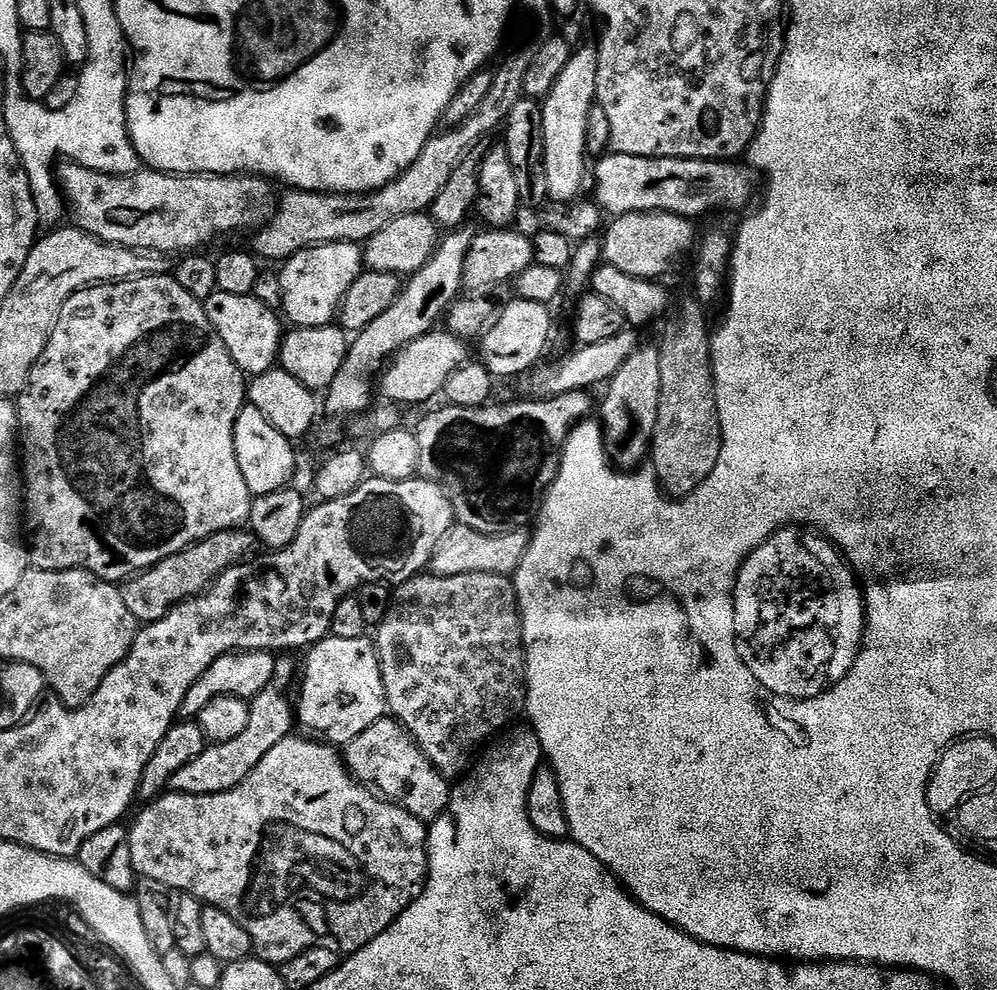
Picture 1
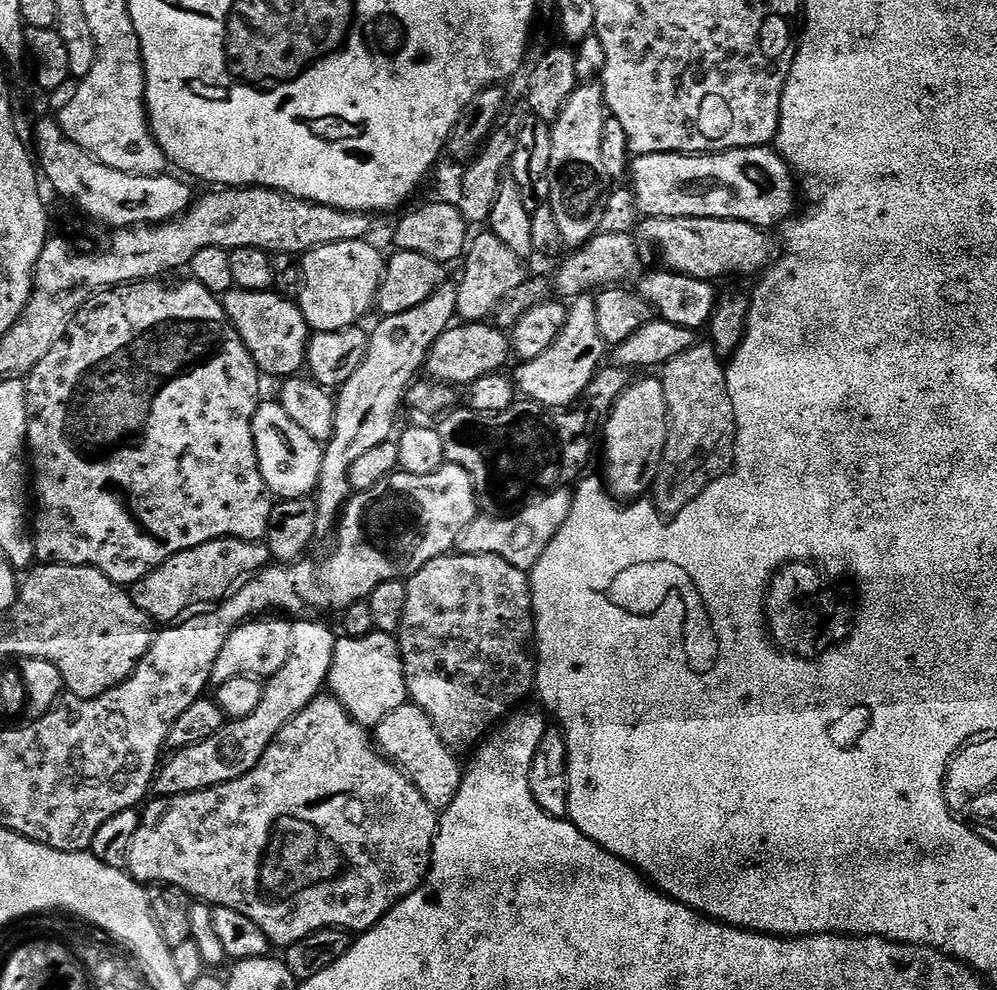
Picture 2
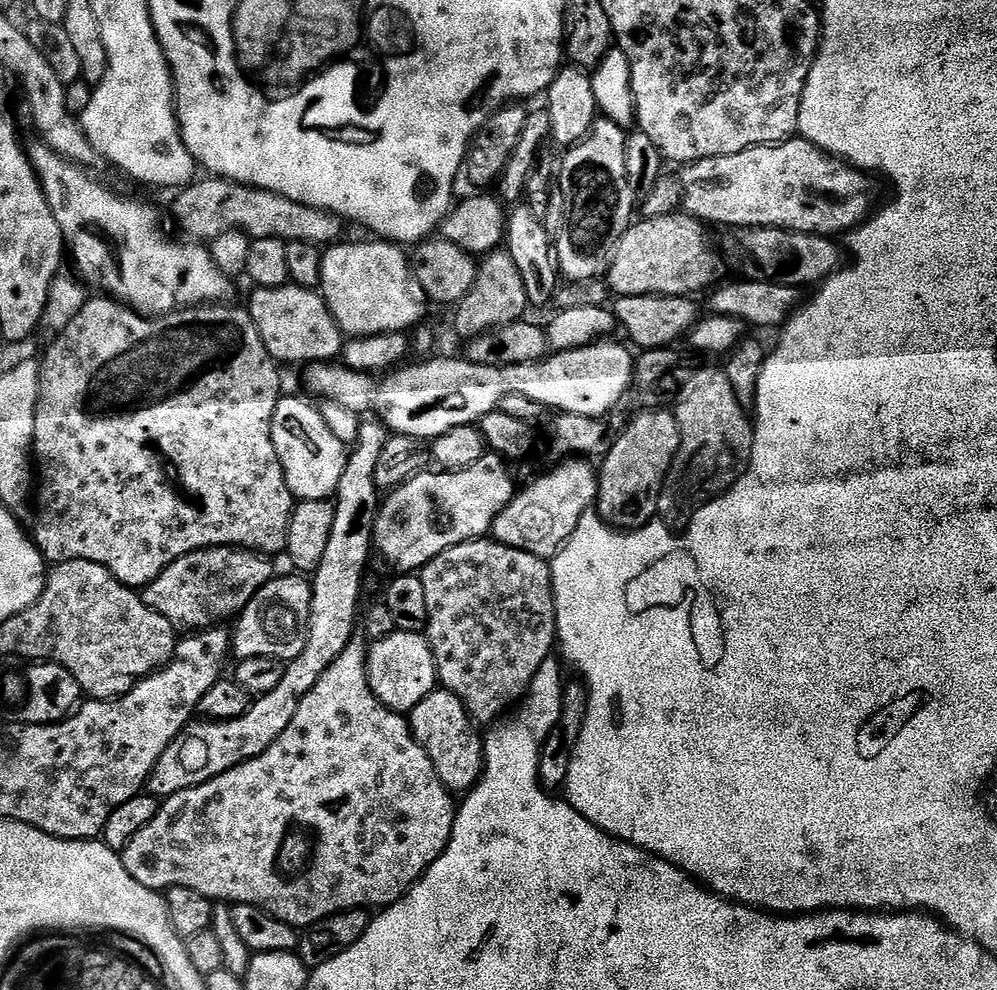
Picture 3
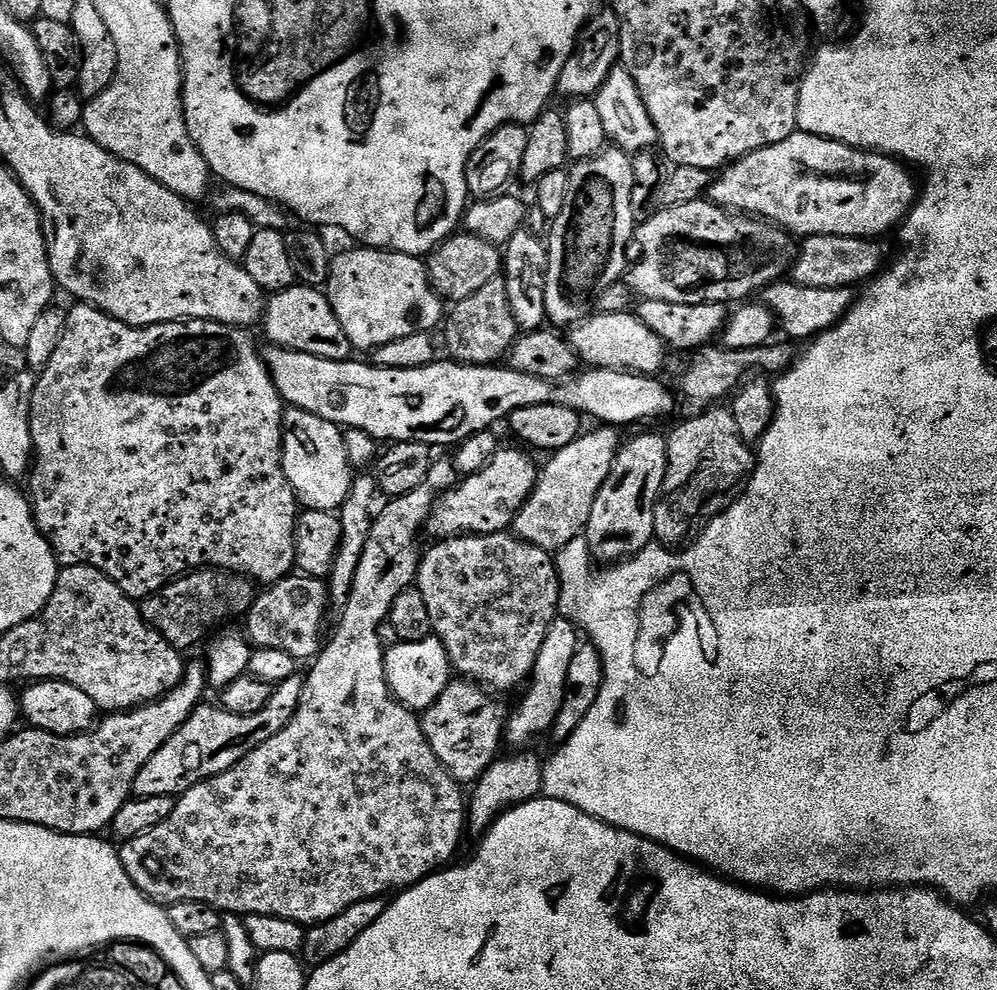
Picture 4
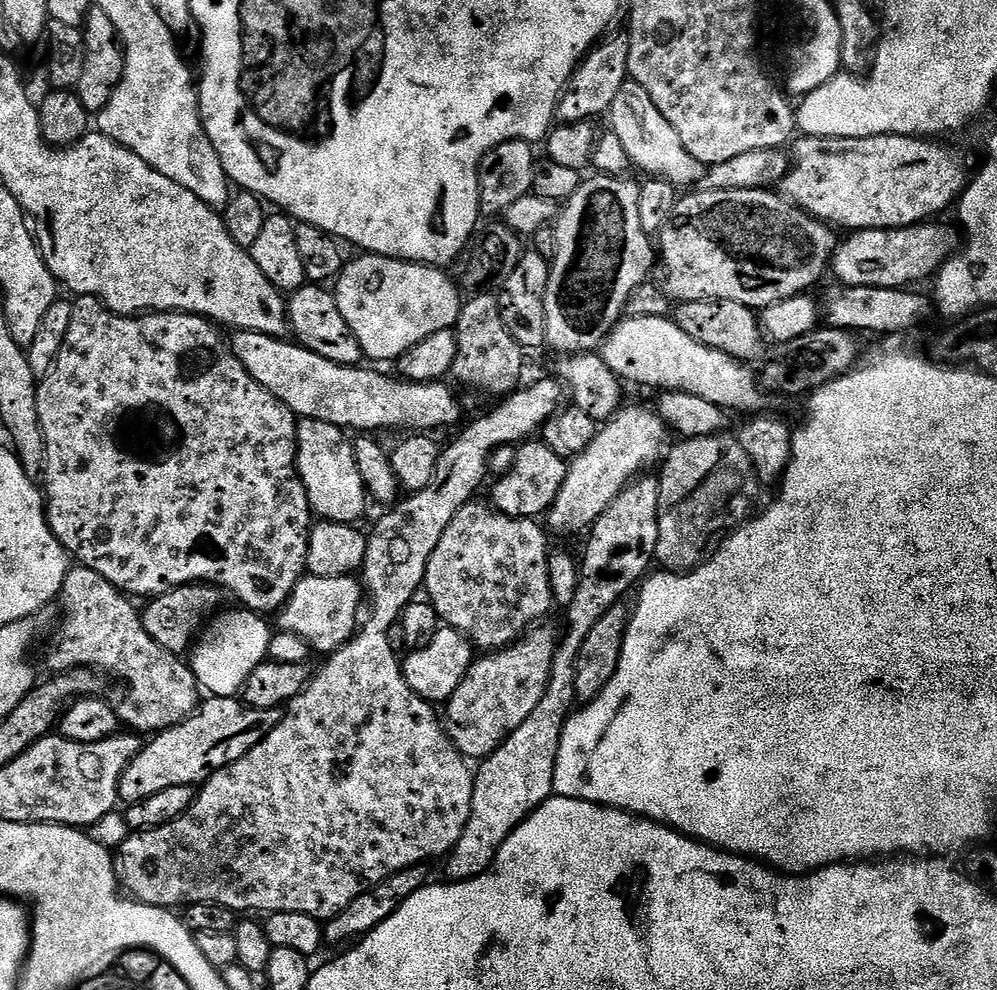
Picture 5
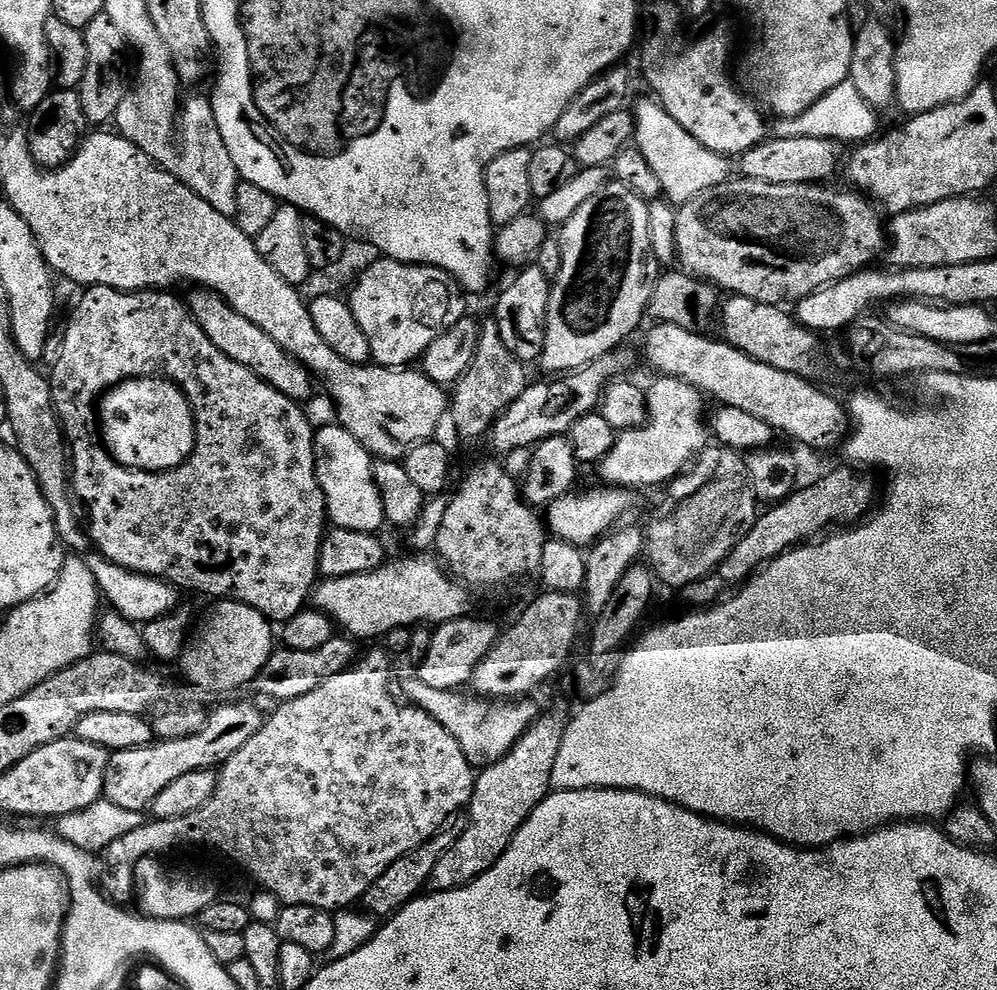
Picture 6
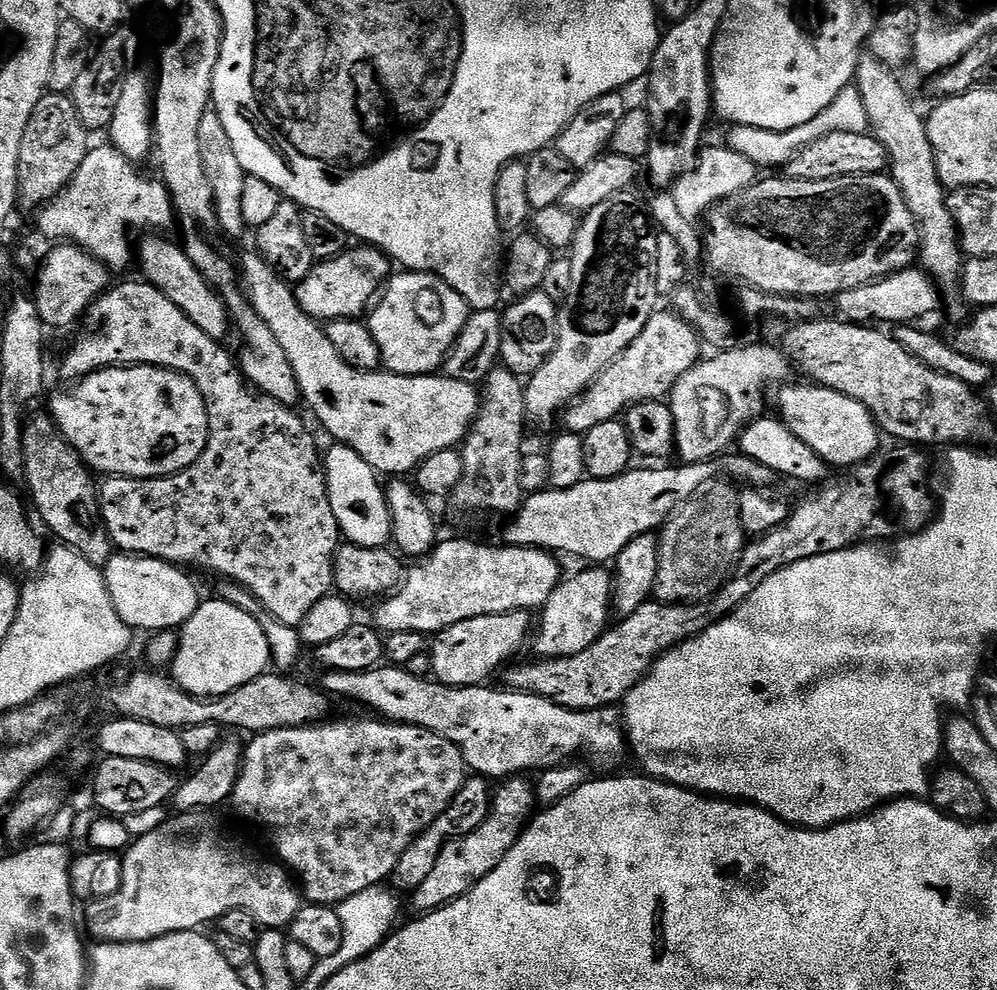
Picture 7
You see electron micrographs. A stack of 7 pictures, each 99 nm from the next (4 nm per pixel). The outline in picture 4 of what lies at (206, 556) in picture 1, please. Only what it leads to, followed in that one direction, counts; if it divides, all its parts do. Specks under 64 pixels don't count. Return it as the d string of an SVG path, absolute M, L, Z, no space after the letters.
M205 566L177 576L161 592L147 596L139 609L144 621L157 628L166 642L173 644L177 650L185 650L184 648L192 648L195 644L203 645L217 629L224 626L219 624L224 624L235 616L247 617L257 595L257 585L249 577L242 576L239 572L225 572L222 568Z

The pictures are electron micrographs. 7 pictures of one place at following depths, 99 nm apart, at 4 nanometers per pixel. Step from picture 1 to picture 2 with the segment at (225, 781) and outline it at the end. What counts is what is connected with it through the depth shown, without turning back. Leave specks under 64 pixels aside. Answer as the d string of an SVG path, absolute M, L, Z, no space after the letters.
M308 622L305 625L297 623L295 630L292 656L286 662L286 666L282 666L282 670L278 670L278 674L270 678L258 710L235 721L227 729L226 734L173 751L172 757L169 755L161 763L154 777L154 792L157 797L167 798L201 792L230 782L234 778L242 778L247 772L254 770L254 766L258 766L266 750L276 741L278 733L303 708L307 708L312 700L321 695L332 669L337 633L334 634L324 622Z

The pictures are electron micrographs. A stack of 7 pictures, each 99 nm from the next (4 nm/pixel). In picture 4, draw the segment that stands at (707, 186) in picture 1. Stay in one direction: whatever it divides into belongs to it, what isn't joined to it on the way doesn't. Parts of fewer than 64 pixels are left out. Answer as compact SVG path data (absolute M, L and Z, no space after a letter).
M795 131L790 138L786 138L782 142L778 142L774 146L766 146L757 152L751 152L749 156L744 156L741 160L737 160L725 167L713 179L710 185L710 199L712 203L717 204L719 208L726 208L734 212L742 212L751 214L757 218L772 221L773 224L780 225L785 232L791 234L796 238L807 238L810 236L845 236L846 238L858 238L859 236L865 238L880 238L883 232L888 232L897 227L903 221L904 217L912 210L912 205L918 199L918 184L912 181L912 176L908 172L909 169L905 167L901 161L897 160L895 156L885 156L883 152L873 152L866 148L855 148L849 144L843 144L837 140L830 138L822 138L815 136L809 132Z

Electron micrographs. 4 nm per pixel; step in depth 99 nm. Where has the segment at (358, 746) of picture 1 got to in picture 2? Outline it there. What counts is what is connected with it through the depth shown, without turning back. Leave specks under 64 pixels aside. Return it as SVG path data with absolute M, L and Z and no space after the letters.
M411 702L404 704L394 710L394 714L375 725L374 740L383 755L407 772L426 798L426 802L430 802L433 808L443 810L452 805L454 798L460 793L462 767L452 757L455 756L453 749L445 744L429 713L423 712Z

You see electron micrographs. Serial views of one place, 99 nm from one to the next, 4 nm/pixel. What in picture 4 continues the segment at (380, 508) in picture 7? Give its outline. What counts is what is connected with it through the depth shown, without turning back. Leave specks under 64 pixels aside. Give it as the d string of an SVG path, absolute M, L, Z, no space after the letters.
M289 407L284 414L284 473L305 509L313 512L336 512L343 508L352 493L354 465L348 457L340 425L326 422L301 408Z

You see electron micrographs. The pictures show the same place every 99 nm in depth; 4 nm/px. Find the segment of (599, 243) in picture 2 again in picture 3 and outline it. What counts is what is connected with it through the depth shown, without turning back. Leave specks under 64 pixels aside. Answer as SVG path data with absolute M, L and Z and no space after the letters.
M673 214L652 219L644 218L640 222L641 224L636 222L626 229L610 253L606 283L613 297L683 296L692 298L695 297L695 292L704 292L715 282L716 275L720 272L720 260L716 257L715 250L708 245L709 229L695 216Z

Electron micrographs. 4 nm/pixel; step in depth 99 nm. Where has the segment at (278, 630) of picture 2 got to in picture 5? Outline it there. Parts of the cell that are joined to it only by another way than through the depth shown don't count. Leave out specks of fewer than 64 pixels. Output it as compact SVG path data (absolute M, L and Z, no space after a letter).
M305 574L278 613L279 631L298 634L313 653L331 654L356 634L361 619L360 607L365 607L364 585L355 575L338 578L318 578Z

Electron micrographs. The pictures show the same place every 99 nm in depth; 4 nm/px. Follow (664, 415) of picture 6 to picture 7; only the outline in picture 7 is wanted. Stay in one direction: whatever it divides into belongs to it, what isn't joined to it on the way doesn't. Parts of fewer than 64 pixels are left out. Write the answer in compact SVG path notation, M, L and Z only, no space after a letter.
M748 344L745 348L737 346L717 351L713 360L701 359L700 363L686 370L682 378L678 378L670 393L670 403L676 427L676 452L683 463L707 464L715 461L717 459L715 456L719 452L727 453L729 451L727 448L731 444L733 447L739 441L740 433L744 431L747 424L765 415L764 395L767 394L768 387L775 380L784 382L789 379L790 361L779 347L776 348L771 348L768 344Z

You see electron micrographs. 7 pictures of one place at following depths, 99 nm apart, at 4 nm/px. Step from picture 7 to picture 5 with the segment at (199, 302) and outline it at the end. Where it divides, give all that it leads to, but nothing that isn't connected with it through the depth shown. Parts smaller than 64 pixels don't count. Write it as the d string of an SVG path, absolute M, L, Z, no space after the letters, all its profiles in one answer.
M243 330L233 331L231 335L231 350L238 362L246 366L250 378L254 378L254 382L261 384L266 390L270 390L270 394L274 394L274 398L281 400L297 417L321 420L345 430L357 428L356 432L360 434L376 434L379 428L408 428L404 430L412 434L428 434L433 431L431 428L448 428L451 424L461 423L460 400L447 388L447 383L413 384L395 375L383 376L380 372L371 372L370 369L364 368L365 366L335 364L288 338Z

